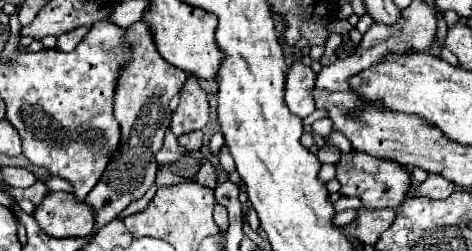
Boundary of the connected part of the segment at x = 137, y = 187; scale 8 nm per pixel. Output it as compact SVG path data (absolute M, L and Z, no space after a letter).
M135 22L133 26L125 28L123 44L129 44L131 60L121 66L115 88L115 118L121 126L121 144L113 152L111 162L107 164L97 186L85 198L85 204L89 204L95 212L93 234L107 222L117 218L131 202L143 198L145 192L155 184L155 154L163 146L163 136L171 122L169 100L181 92L181 86L189 78L185 70L169 66L169 62L165 62L157 54L157 50L153 50L153 38L149 38L149 30L145 30L145 24Z

